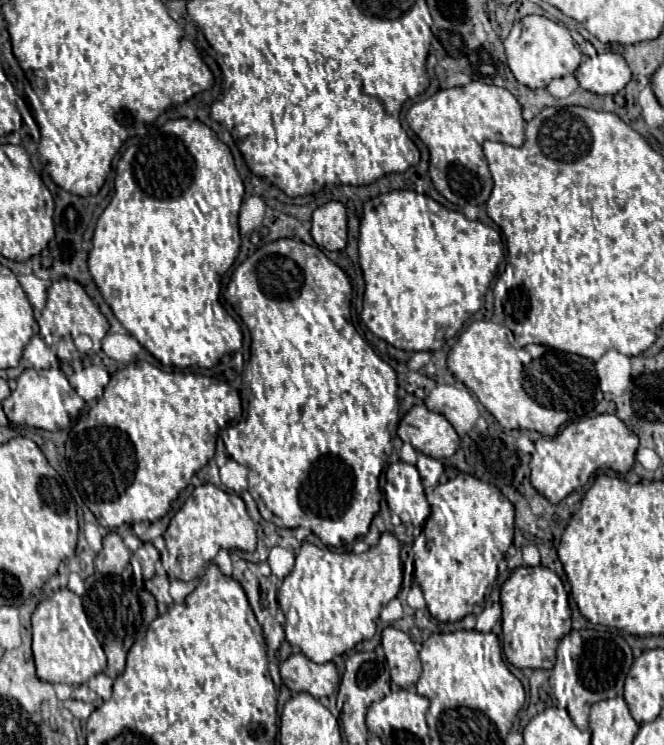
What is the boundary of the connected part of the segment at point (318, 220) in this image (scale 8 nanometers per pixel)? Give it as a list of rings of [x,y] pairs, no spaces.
[[[330,200],[318,206],[312,214],[310,234],[314,242],[324,250],[342,250],[348,240],[346,208],[338,200]]]

